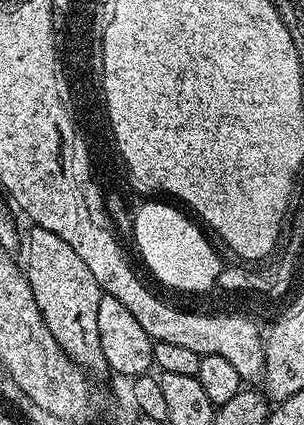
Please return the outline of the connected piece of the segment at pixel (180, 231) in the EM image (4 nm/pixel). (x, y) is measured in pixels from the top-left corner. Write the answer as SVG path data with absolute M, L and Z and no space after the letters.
M153 199L157 201L149 201L143 204L137 211L134 210L132 219L131 219L131 230L133 229L133 237L137 245L137 249L147 265L148 269L151 271L152 275L165 286L175 289L177 291L185 291L187 293L203 293L209 290L211 287L215 287L218 284L219 277L222 271L225 268L225 263L221 261L218 253L215 251L214 247L211 245L210 241L203 235L202 231L183 213L184 210L181 210L178 206L171 204L170 202L161 203L159 199Z

